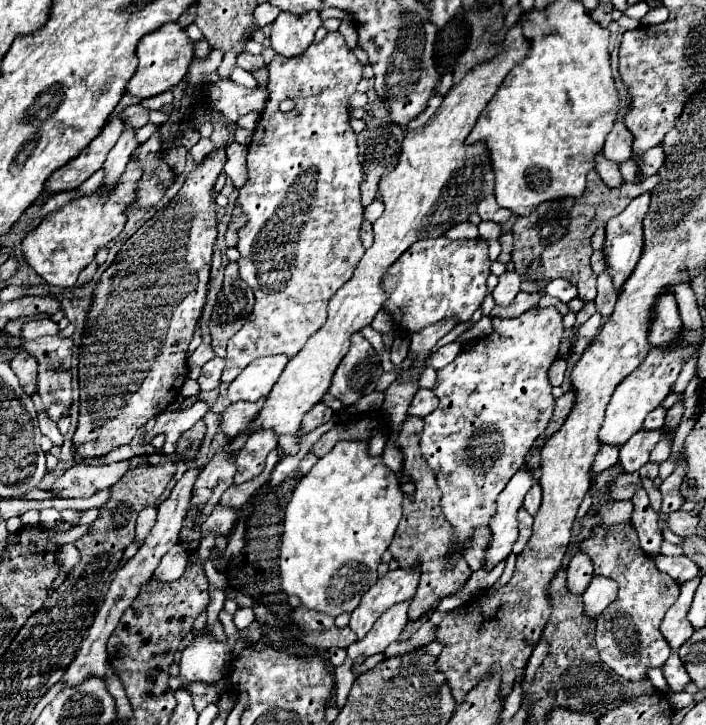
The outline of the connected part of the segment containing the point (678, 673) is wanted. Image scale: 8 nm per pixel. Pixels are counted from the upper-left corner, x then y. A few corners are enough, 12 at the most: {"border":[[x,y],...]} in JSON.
{"border":[[676,651],[662,671],[672,691],[684,691],[690,683]]}

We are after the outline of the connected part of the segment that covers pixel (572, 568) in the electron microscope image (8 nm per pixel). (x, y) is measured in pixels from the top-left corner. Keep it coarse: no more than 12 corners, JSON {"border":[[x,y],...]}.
{"border":[[576,553],[566,569],[570,593],[582,595],[592,581],[592,561]]}

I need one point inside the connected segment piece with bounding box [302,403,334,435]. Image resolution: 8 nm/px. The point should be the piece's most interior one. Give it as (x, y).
(320, 413)

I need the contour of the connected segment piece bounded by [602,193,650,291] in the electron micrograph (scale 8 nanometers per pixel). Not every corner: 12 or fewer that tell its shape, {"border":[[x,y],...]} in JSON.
{"border":[[648,193],[606,223],[606,271],[622,289],[636,267]]}

